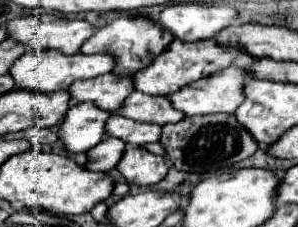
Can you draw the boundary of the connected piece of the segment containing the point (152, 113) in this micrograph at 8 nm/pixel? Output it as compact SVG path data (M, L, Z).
M134 90L122 102L122 106L112 114L126 116L126 118L132 118L136 122L158 124L158 126L164 126L164 124L170 124L170 122L176 122L176 120L184 118L184 116L180 116L180 112L176 112L172 108L172 104L168 104L166 96L154 96L152 98L152 96L144 96L138 90Z

